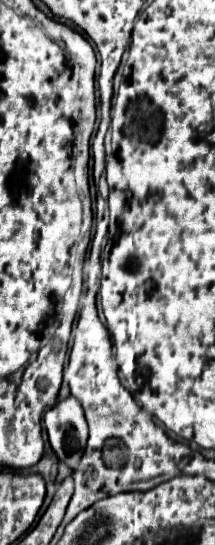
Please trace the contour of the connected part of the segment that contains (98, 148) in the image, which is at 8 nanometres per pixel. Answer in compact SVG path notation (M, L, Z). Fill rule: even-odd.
M101 127L98 129L96 136L92 140L91 149L94 159L94 165L92 166L92 170L94 170L94 182L98 184L98 180L100 180L100 176L102 176L102 166L104 166L104 139L106 136L108 129L102 129Z

